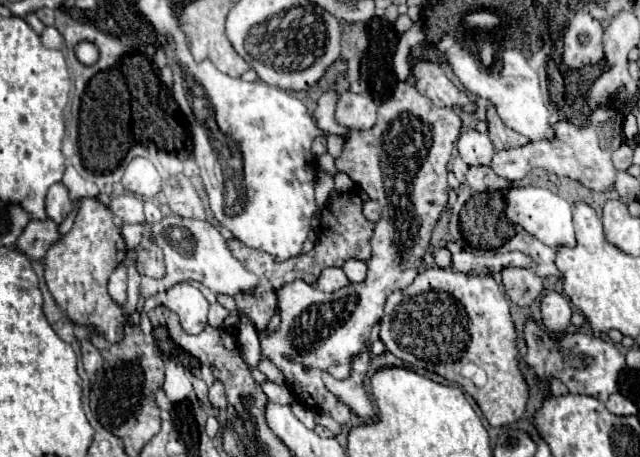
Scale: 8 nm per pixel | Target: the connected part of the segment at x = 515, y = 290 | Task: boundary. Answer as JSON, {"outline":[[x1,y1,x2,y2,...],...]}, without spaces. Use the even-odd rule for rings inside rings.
{"outline":[[505,268,501,274,503,274,503,286,507,296,519,306,529,306,545,290,545,280,537,276,535,270]]}

